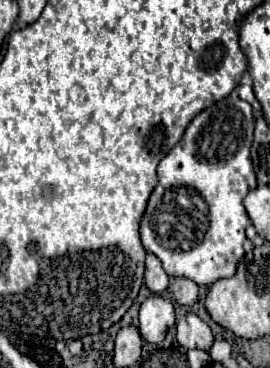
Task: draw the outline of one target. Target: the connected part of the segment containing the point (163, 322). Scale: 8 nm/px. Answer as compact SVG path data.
M152 295L140 305L140 335L148 343L160 343L166 337L168 327L172 327L176 321L174 305L168 297Z

